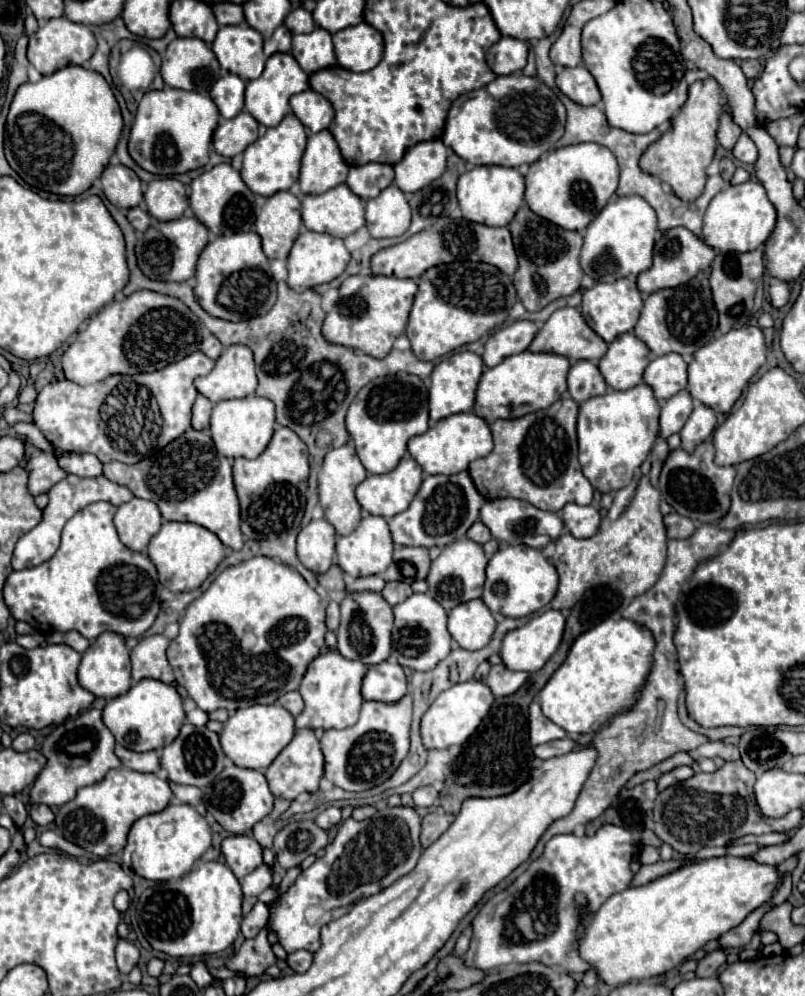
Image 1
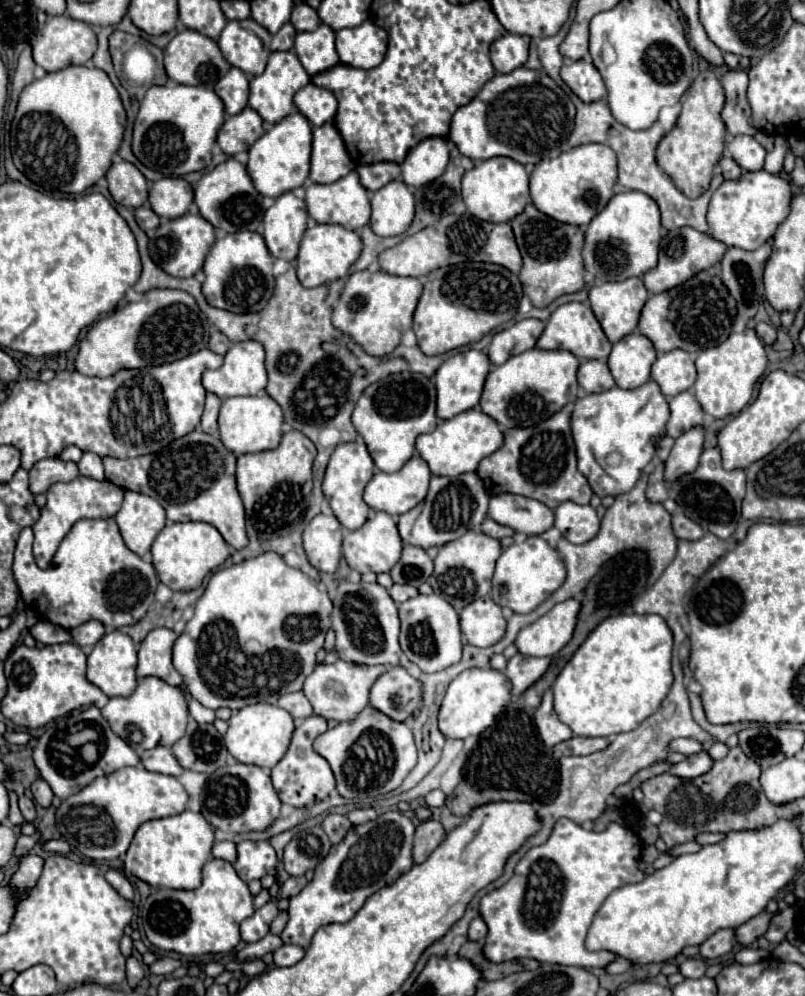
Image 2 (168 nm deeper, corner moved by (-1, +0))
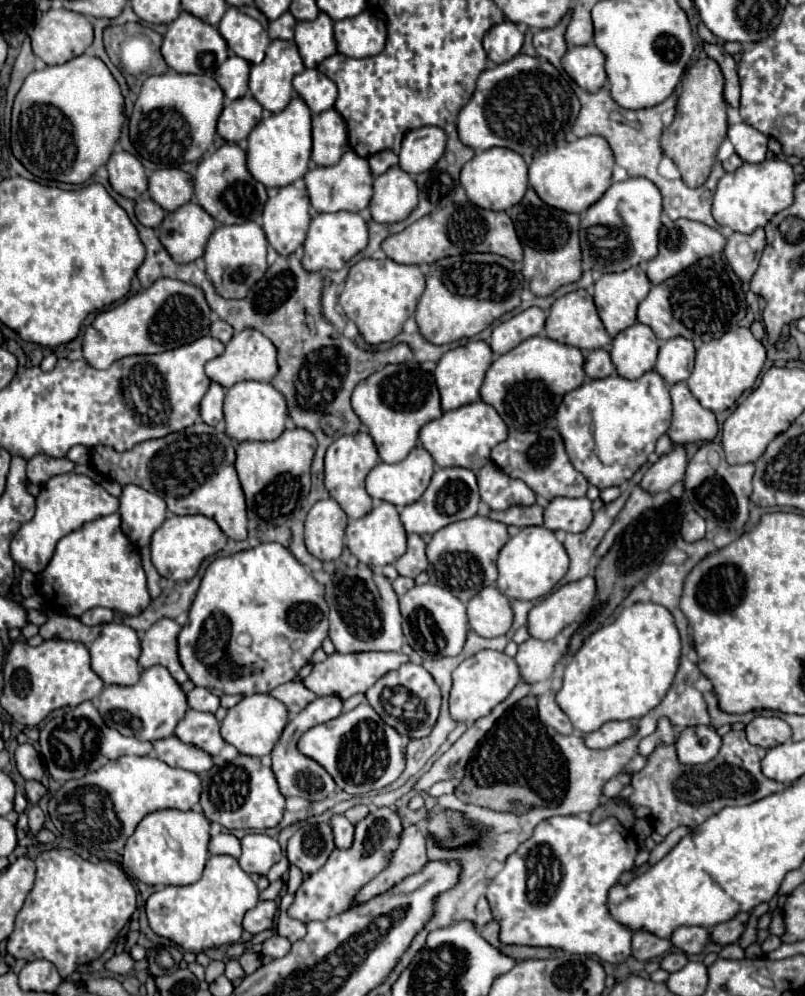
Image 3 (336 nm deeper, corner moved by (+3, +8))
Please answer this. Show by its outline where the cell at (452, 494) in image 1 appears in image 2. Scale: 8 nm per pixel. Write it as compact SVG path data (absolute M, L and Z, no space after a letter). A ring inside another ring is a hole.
M463 473L457 477L431 477L427 497L415 509L399 515L399 535L407 545L421 549L441 547L459 539L467 531L475 531L487 517L487 503L489 495L475 473Z

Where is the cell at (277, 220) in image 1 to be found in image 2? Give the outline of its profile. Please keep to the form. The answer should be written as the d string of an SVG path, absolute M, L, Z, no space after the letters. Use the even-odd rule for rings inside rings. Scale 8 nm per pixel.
M291 191L275 199L263 217L263 239L273 257L293 261L297 257L299 241L307 229L305 201L297 199Z

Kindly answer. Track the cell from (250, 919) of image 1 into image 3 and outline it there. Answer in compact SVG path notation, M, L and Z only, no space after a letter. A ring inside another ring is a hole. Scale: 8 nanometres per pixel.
M259 901L255 909L245 913L243 929L249 933L261 933L265 929L271 929L277 915L277 903L275 901Z

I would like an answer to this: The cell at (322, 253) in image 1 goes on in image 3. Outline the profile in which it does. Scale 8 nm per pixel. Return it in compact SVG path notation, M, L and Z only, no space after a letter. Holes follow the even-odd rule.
M337 211L337 213L319 213L311 219L307 239L305 239L305 257L303 267L307 271L321 269L343 269L349 259L367 247L367 223L359 213Z

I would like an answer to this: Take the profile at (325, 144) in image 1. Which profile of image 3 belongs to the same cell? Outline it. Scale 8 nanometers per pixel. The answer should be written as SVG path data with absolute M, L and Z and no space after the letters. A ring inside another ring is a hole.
M335 111L313 113L313 155L311 159L321 165L333 165L349 149L345 119Z

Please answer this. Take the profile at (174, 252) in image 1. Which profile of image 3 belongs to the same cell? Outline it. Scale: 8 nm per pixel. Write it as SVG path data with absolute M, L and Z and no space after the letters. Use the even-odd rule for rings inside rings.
M187 203L165 215L157 235L173 261L191 263L205 253L213 229L215 219L201 205Z

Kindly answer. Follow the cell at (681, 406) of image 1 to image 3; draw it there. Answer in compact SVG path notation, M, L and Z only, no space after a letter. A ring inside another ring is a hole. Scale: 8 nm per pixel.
M675 383L671 387L673 399L673 423L669 427L669 437L675 445L689 445L697 441L713 441L719 427L713 411L701 407L685 383Z

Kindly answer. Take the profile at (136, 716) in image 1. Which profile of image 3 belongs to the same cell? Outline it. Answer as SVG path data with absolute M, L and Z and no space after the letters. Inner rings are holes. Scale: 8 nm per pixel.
M161 665L145 669L139 683L131 687L107 685L97 699L97 711L107 727L117 729L125 737L137 737L145 741L157 741L173 735L177 723L185 717L187 709L189 705L185 693L171 677L171 673Z

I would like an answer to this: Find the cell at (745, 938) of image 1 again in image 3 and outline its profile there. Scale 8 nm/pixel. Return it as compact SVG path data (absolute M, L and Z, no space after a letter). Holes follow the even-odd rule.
M679 927L671 935L671 945L687 955L701 953L703 945L709 941L709 931L703 927Z

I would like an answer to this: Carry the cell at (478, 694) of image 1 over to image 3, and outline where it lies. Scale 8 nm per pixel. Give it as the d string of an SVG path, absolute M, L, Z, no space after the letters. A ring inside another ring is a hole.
M479 651L477 655L465 659L455 671L453 671L453 689L449 697L449 709L453 719L457 721L477 721L479 717L485 717L493 711L495 705L507 699L507 695L513 691L513 687L519 683L519 665L513 657L499 653L499 651Z

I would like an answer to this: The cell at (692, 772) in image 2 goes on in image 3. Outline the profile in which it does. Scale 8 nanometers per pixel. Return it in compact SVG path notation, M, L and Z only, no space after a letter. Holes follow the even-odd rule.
M711 725L687 727L677 737L677 757L685 765L709 763L721 747L721 737Z

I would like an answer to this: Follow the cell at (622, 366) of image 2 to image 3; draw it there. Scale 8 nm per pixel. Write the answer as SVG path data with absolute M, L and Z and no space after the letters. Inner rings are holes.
M635 323L613 339L611 359L621 377L639 379L655 367L657 351L659 339L655 333L643 323Z

